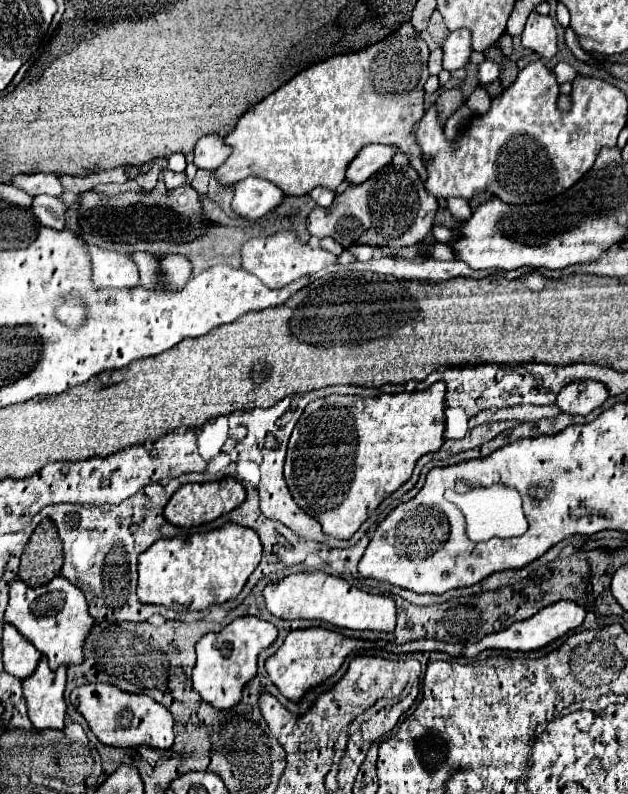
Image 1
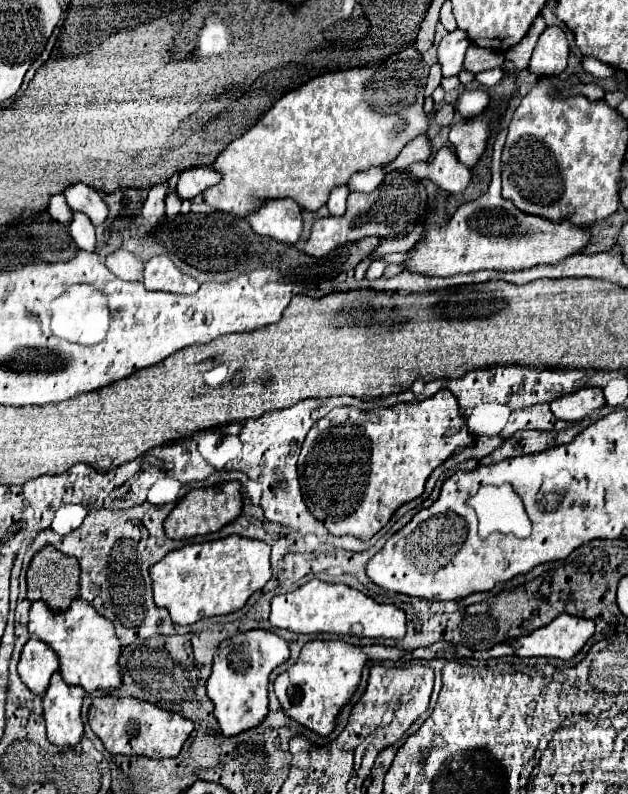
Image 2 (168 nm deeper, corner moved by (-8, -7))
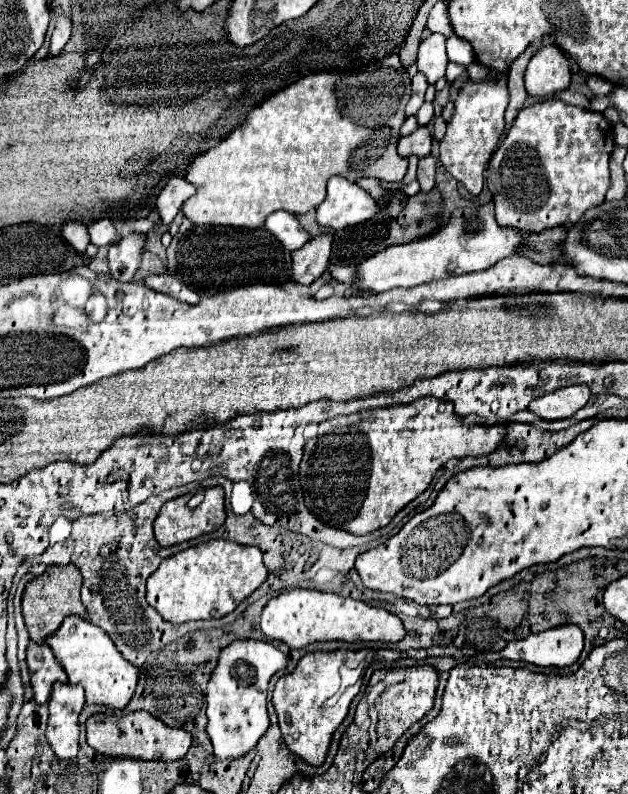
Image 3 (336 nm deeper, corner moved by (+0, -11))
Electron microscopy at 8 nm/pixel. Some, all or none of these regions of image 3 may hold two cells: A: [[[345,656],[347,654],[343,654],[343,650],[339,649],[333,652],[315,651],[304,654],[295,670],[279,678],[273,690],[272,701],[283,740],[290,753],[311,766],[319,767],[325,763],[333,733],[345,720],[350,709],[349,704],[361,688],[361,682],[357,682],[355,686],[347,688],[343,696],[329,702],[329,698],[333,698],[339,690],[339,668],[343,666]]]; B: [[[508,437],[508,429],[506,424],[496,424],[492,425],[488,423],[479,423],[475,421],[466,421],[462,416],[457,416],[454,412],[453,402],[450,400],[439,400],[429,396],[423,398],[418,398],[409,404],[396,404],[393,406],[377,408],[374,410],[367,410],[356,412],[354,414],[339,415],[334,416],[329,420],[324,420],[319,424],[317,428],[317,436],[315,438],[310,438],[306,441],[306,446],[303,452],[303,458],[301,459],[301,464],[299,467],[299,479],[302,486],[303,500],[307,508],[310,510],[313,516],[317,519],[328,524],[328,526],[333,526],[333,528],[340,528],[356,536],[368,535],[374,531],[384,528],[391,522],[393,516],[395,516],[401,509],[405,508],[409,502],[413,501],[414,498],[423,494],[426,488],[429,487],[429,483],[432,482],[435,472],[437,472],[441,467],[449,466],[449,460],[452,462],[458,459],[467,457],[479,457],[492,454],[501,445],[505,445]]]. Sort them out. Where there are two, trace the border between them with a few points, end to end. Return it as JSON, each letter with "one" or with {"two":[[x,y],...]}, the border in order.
{"A":"one","B":"one"}

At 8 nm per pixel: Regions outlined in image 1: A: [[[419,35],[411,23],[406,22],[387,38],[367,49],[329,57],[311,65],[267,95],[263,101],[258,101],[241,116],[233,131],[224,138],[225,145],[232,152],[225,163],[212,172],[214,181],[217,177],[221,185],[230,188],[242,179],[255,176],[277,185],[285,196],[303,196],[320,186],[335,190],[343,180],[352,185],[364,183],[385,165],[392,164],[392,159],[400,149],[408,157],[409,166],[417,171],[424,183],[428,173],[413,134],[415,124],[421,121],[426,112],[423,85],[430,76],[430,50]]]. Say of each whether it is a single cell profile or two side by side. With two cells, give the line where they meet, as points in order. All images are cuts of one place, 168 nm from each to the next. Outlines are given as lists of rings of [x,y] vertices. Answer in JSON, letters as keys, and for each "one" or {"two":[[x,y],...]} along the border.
{"A":{"two":[[399,148],[389,143],[371,143],[366,145],[350,161],[345,171],[346,179]]}}

